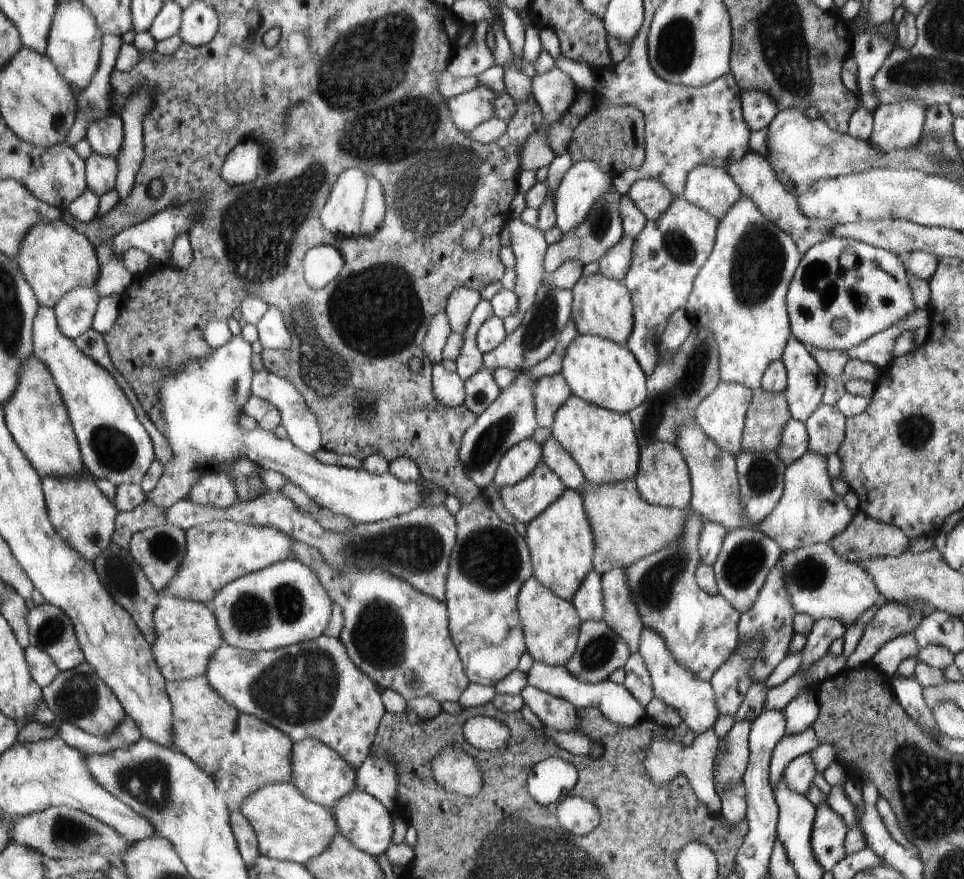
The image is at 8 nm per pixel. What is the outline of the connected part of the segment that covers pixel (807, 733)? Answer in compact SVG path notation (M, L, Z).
M808 727L800 734L788 734L774 747L770 759L769 783L772 789L783 778L784 770L789 762L792 762L802 753L812 752L821 742L816 738L813 727Z

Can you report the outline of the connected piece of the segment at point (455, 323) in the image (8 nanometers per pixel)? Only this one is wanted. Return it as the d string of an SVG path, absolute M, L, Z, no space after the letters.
M466 287L455 288L448 295L445 313L451 332L461 335L466 330L474 308L482 299L478 291Z

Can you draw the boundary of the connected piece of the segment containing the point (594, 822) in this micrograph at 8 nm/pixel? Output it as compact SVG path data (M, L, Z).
M568 795L558 802L557 819L574 837L590 834L602 822L598 809L591 802Z

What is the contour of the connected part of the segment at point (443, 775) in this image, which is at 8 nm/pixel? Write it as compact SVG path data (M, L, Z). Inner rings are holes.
M448 745L432 760L431 771L436 782L449 791L475 798L483 778L477 762L461 748Z

